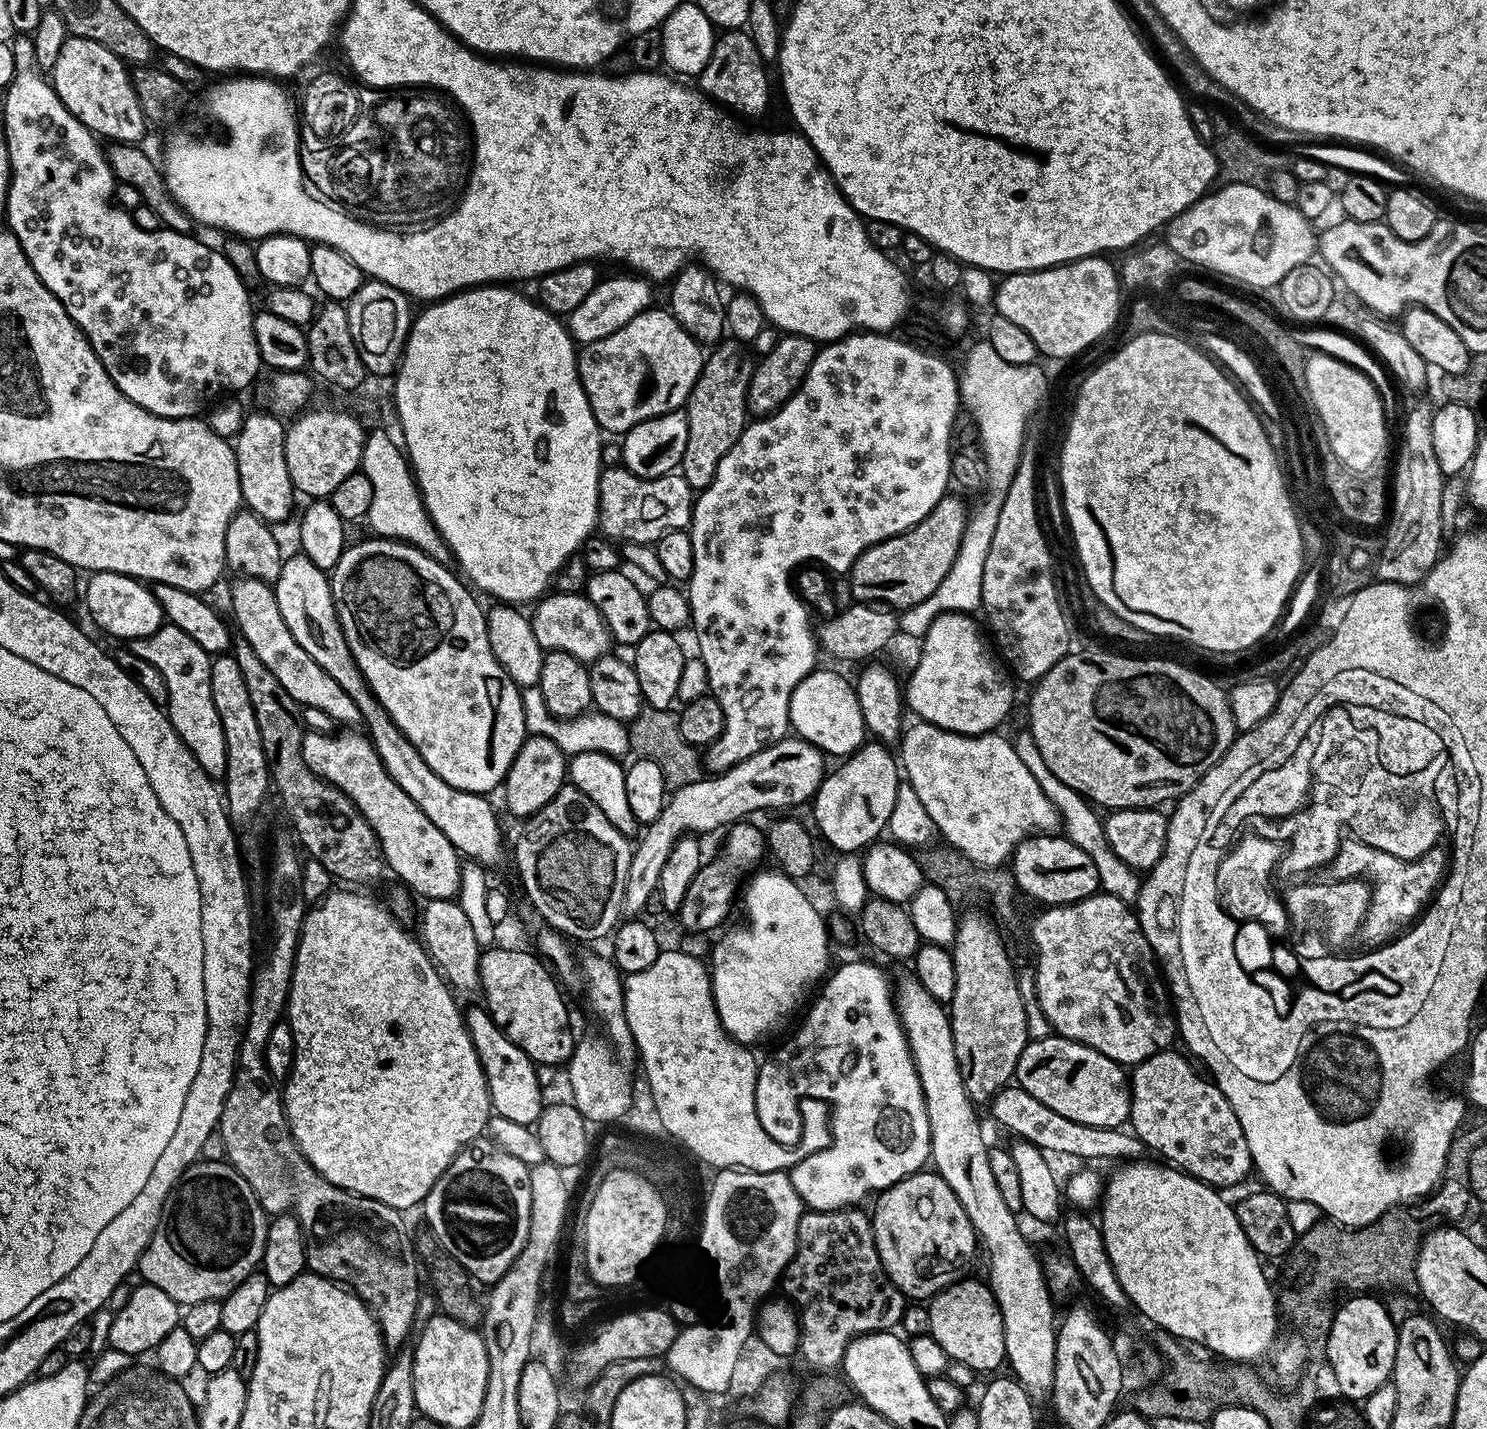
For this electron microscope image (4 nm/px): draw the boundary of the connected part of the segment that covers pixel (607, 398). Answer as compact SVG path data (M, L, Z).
M653 306L647 312L638 314L626 326L614 330L598 342L590 342L579 349L576 365L584 392L592 407L594 418L605 433L629 432L638 422L661 416L667 412L683 409L688 402L688 395L704 365L706 356L699 340L695 340L688 331L672 316L671 311L664 312L659 306Z

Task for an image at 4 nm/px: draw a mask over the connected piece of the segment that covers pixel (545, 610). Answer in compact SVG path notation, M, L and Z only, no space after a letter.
M556 590L545 595L532 610L530 619L534 626L534 638L538 638L545 650L574 654L574 658L585 662L609 655L611 648L608 647L613 647L614 641L608 631L608 623L602 618L600 611L590 603L587 595Z

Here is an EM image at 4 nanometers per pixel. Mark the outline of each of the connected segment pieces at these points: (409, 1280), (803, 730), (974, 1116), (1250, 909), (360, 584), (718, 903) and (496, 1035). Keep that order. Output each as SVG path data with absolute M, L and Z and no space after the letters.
M240 1074L233 1079L218 1125L222 1142L226 1142L227 1163L236 1168L238 1174L246 1178L246 1182L250 1182L265 1213L273 1217L291 1213L299 1221L300 1230L306 1237L307 1271L325 1276L328 1280L334 1280L337 1284L355 1292L356 1297L371 1310L372 1316L378 1322L385 1349L403 1349L407 1345L404 1343L407 1342L408 1335L410 1340L417 1327L416 1320L418 1321L422 1295L420 1289L422 1268L418 1263L413 1233L408 1233L408 1228L400 1217L403 1216L401 1209L391 1208L377 1200L334 1186L326 1178L322 1178L322 1174L318 1174L314 1166L310 1166L307 1158L300 1153L300 1148L288 1128L288 1119L284 1117L284 1102L277 1088L277 1081L267 1074L261 1076Z
M817 670L794 686L788 722L799 739L810 742L829 757L847 758L866 743L866 729L862 722L862 710L858 710L853 681L836 672Z
M908 974L894 984L894 1003L900 1025L912 1051L912 1061L918 1070L922 1094L926 1102L926 1127L932 1139L930 1164L954 1190L966 1218L970 1218L979 1243L988 1251L986 1283L992 1289L1002 1314L1004 1355L1011 1375L1027 1388L1033 1397L1047 1397L1052 1391L1056 1365L1056 1334L1058 1312L1052 1309L1054 1297L1044 1280L1041 1257L1028 1245L1020 1233L1017 1213L1002 1202L1002 1193L994 1183L988 1157L989 1141L984 1141L980 1129L977 1105L966 1094L958 1058L954 1054L954 1038L950 1012L926 991L915 974Z
M1244 836L1237 842L1236 849L1230 852L1217 866L1217 890L1224 911L1238 922L1252 920L1255 916L1272 921L1274 913L1280 910L1279 905L1274 905L1270 900L1270 894L1274 873L1282 857L1281 846L1279 848L1274 841L1267 840L1264 836Z
M371 539L360 540L357 544L349 543L344 549L342 558L338 558L336 567L330 572L336 612L340 616L340 625L346 634L346 642L354 654L356 664L364 675L368 689L376 695L378 702L388 711L390 718L398 726L398 730L406 734L406 738L416 747L418 754L422 754L426 766L430 766L430 770L434 770L438 778L450 782L450 786L458 790L492 794L495 788L497 791L503 785L508 776L510 766L525 742L528 727L524 721L524 698L521 689L517 688L506 674L506 670L502 670L498 658L494 658L494 650L490 650L488 617L485 609L483 607L480 609L479 602L472 597L473 589L455 571L452 573L451 567L438 563L413 544L405 544L403 540Z
M737 822L727 829L728 837L720 848L720 853L712 861L701 863L698 874L694 874L694 882L690 882L690 890L686 890L686 898L682 898L682 906L678 913L680 924L688 932L708 932L716 928L728 916L732 903L737 903L738 893L742 888L740 875L751 873L763 856L766 856L766 836L756 829L752 822Z
M487 1007L467 1009L466 1023L468 1033L474 1042L474 1050L480 1059L480 1065L486 1078L488 1093L492 1099L492 1111L502 1118L510 1118L510 1122L522 1122L535 1125L545 1107L541 1099L541 1086L536 1073L537 1065L519 1048L494 1022Z

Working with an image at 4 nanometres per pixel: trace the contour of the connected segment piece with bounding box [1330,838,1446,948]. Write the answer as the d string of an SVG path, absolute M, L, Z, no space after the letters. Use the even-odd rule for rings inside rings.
M1355 838L1345 839L1341 843L1341 849L1330 865L1330 871L1333 872L1331 875L1339 881L1350 879L1350 872L1357 872L1360 878L1367 876L1367 879L1373 884L1370 906L1357 933L1357 939L1364 944L1363 947L1379 945L1388 938L1386 937L1388 934L1393 935L1395 933L1394 928L1396 926L1406 921L1409 923L1417 917L1418 910L1423 909L1431 899L1438 886L1437 881L1443 875L1446 856L1445 853L1443 856L1440 851L1441 849L1435 848L1421 858L1407 861L1390 853L1374 849ZM1396 888L1406 888L1406 894L1393 894Z

